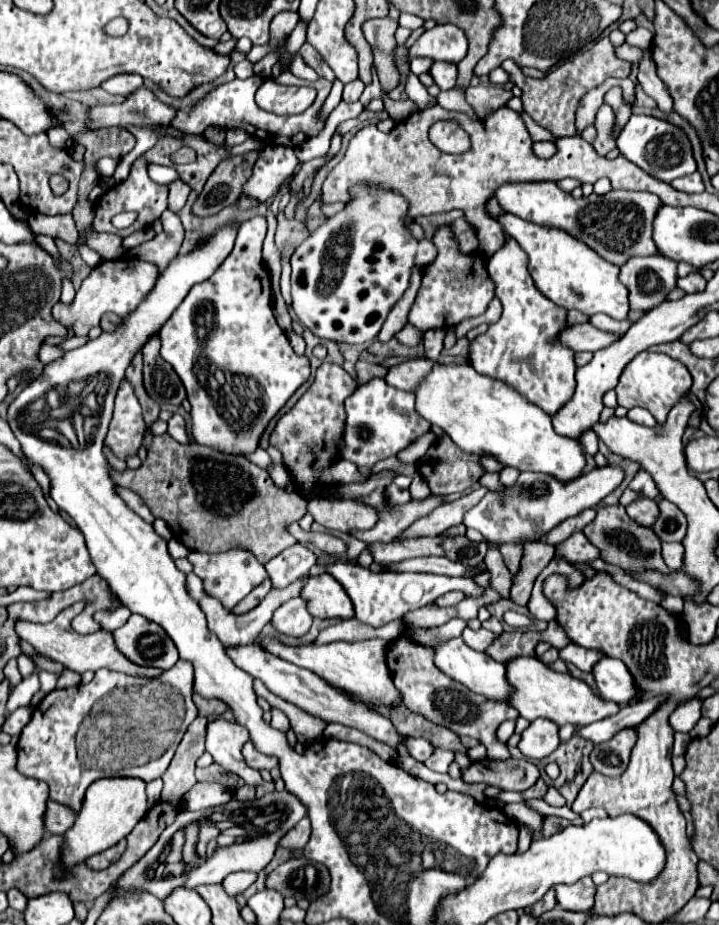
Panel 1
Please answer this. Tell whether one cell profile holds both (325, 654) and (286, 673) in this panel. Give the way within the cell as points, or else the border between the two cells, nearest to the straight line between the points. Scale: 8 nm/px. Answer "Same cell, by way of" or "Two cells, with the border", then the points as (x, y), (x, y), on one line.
Two cells, with the border (261, 647), (265, 651), (281, 657), (281, 659), (293, 665), (298, 665), (300, 668), (316, 673), (321, 679), (324, 679), (334, 687)

